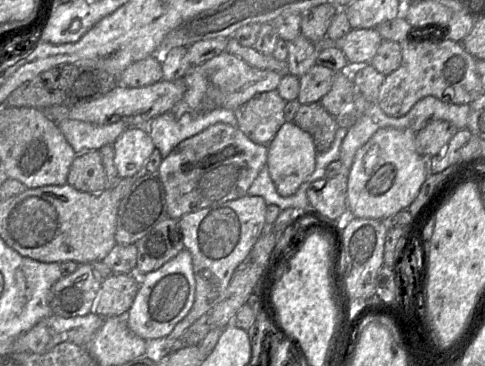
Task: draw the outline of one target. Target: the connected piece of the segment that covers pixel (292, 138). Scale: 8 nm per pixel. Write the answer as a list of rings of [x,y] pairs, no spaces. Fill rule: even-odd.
[[[285,121],[274,139],[267,145],[266,169],[282,197],[289,197],[296,193],[305,179],[315,169],[316,149],[309,133],[302,130],[292,121]]]

